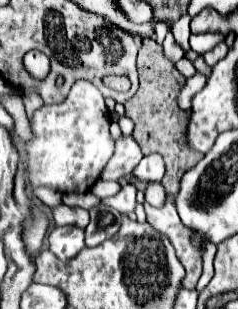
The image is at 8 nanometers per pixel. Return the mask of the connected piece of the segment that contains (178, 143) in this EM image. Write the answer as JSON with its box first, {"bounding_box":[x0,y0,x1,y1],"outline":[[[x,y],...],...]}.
{"bounding_box":[125,38,204,195],"outline":[[[145,38],[138,51],[137,71],[139,77],[139,88],[137,93],[125,103],[127,115],[135,121],[135,139],[143,151],[143,155],[159,153],[165,159],[167,173],[161,181],[167,195],[177,195],[180,189],[181,177],[185,171],[195,167],[204,157],[203,154],[191,151],[185,141],[185,129],[189,123],[189,113],[181,111],[177,107],[177,95],[185,83],[185,77],[173,67],[171,61],[165,59],[163,47],[154,43],[154,39]]]}

